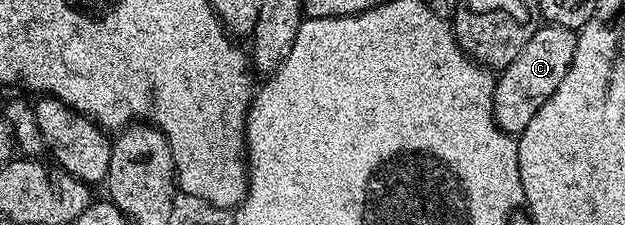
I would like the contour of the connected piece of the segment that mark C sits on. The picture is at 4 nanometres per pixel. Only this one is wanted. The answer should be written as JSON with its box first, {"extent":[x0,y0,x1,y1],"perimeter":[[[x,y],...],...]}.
{"extent":[493,24,577,136],"perimeter":[[[542,24],[535,36],[527,40],[527,48],[523,48],[523,52],[519,52],[519,56],[515,56],[515,60],[511,60],[511,64],[500,71],[493,88],[493,118],[503,133],[519,136],[527,124],[531,124],[535,112],[539,112],[555,88],[563,84],[576,48],[577,34],[574,31]]]}

